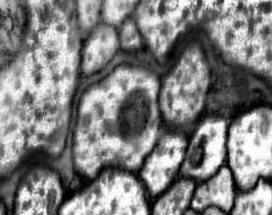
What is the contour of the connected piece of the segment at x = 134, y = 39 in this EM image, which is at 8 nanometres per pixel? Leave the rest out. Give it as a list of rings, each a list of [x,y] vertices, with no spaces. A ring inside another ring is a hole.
[[[127,19],[127,23],[123,23],[123,27],[119,27],[119,39],[121,39],[121,49],[123,51],[143,49],[143,39],[141,39],[133,19]]]

